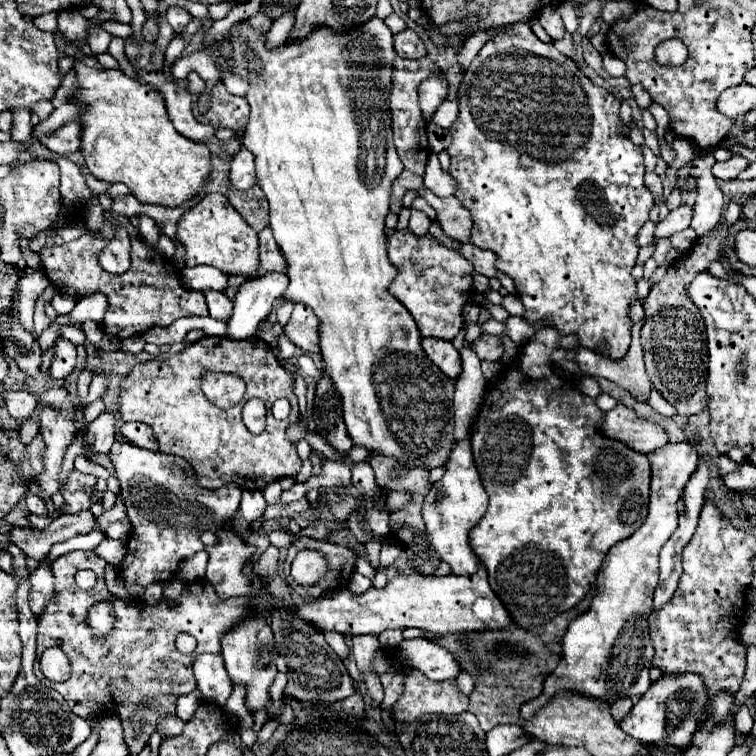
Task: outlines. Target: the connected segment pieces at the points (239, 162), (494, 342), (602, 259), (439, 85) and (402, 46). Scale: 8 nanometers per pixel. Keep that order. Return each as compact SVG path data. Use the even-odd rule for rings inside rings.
M241 148L237 152L237 156L231 162L229 180L239 190L249 190L255 184L255 176L253 176L253 152L249 152L247 148Z
M481 334L473 344L471 348L477 352L477 356L481 360L489 360L489 362L495 362L501 358L503 352L497 352L497 350L503 350L503 344L499 340L499 336L493 336L493 334Z
M517 22L511 30L495 36L489 40L479 54L473 58L471 66L465 70L459 92L459 116L449 128L451 144L447 148L447 154L451 156L451 168L449 174L457 180L459 190L457 198L459 202L469 208L473 216L473 232L471 242L479 248L493 250L499 260L497 268L499 272L505 272L515 280L519 298L525 306L523 318L537 328L541 326L557 326L563 334L579 334L579 344L591 350L597 350L603 340L609 342L609 356L621 358L629 350L631 344L631 320L629 320L629 304L635 298L635 280L631 276L631 268L635 266L637 258L637 244L635 234L637 230L647 222L649 210L655 204L653 194L645 186L645 166L643 166L643 154L641 148L635 146L627 136L619 132L619 100L609 94L605 88L595 86L581 70L579 66L565 54L561 54L553 44L541 42L529 24Z
M429 78L421 84L419 104L421 104L421 110L425 112L427 122L431 120L431 114L439 108L439 104L445 100L447 92L449 92L449 84L443 78Z
M405 28L403 32L395 34L395 52L401 58L421 58L427 54L423 40L411 28Z

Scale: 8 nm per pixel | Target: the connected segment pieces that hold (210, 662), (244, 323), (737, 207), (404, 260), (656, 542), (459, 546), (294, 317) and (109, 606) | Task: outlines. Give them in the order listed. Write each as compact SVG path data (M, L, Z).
M221 654L197 656L193 670L195 670L197 688L203 692L203 698L217 706L225 706L227 698L233 692L233 682L225 672L225 662L221 660Z
M267 272L253 282L247 280L241 284L233 298L235 310L227 324L227 336L233 336L237 340L255 336L255 330L267 318L273 302L285 292L287 284L289 278L281 272Z
M729 202L723 218L725 218L725 224L735 224L741 218L741 204L739 202Z
M409 228L395 230L389 236L389 260L399 270L389 292L413 314L421 336L453 340L465 324L463 308L473 298L473 264L459 250L443 246L431 234L417 236Z
M691 442L667 444L649 454L651 460L651 500L643 526L629 538L617 542L597 572L593 600L587 612L573 618L563 638L559 666L545 678L543 692L521 706L521 720L531 720L535 712L553 700L557 692L579 692L595 700L615 704L619 698L633 698L651 686L649 668L655 654L649 636L649 614L653 612L653 590L659 582L659 550L677 528L677 502L697 468L699 452Z
M469 440L457 442L447 464L447 472L441 480L437 480L425 502L423 502L423 520L425 520L425 532L417 532L411 526L393 528L393 534L401 544L407 548L413 548L421 560L425 560L425 554L437 556L441 562L447 562L451 566L451 574L475 574L481 560L469 546L469 532L477 524L477 520L487 512L487 492L481 486L479 472L473 464L471 444Z
M295 304L295 310L289 318L289 322L283 326L283 334L299 346L305 354L317 354L317 316L313 316L313 310L305 304Z
M101 600L89 608L89 630L93 636L109 636L113 630L115 614L113 614L113 600Z

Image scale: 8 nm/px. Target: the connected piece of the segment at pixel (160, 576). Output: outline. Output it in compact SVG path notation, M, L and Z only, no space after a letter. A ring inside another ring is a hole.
M115 442L109 458L119 474L121 496L127 506L127 518L131 520L133 534L127 542L129 552L119 564L109 564L121 578L123 586L165 584L175 580L179 564L203 550L201 534L217 532L229 524L241 502L241 488L227 484L217 490L199 486L191 466L179 466L175 456L149 452L135 444Z

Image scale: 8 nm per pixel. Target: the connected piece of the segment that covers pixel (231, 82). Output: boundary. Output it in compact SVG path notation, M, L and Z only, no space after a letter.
M224 59L219 60L223 72L223 83L230 94L244 97L249 89L249 82L245 78L230 73L226 68Z

